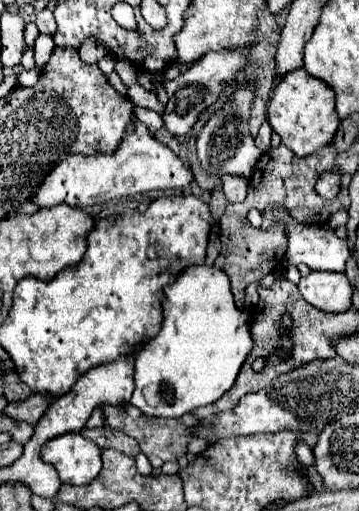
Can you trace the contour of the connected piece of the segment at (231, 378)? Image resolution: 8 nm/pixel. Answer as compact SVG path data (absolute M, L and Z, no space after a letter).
M199 265L185 269L185 273L181 273L177 281L165 289L163 313L163 327L157 337L135 353L135 391L131 405L155 417L181 417L197 407L217 401L233 387L241 365L253 349L249 311L235 305L227 273L215 265Z

